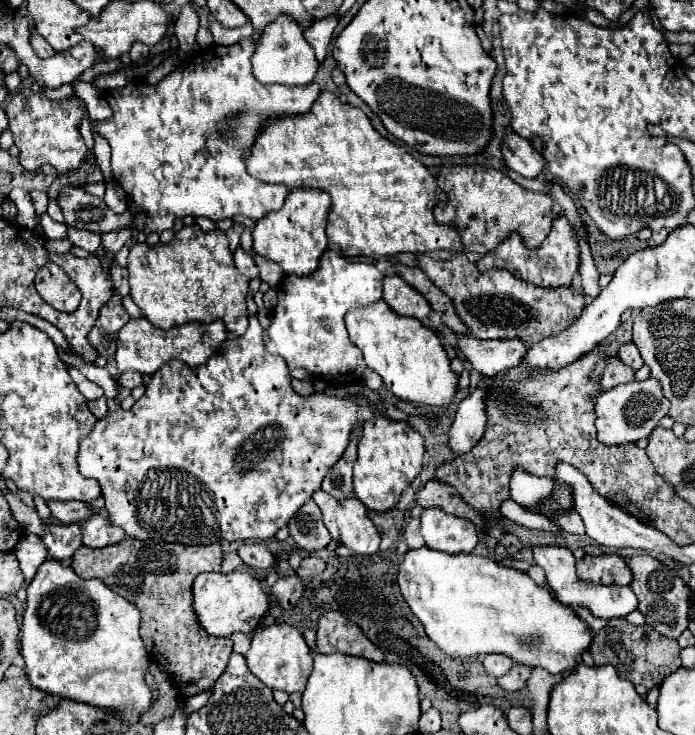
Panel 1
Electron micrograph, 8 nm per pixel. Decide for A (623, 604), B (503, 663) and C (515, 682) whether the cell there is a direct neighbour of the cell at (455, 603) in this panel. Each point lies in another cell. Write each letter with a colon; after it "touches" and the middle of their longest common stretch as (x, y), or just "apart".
A: touches (563, 604)
B: touches (500, 654)
C: touches (523, 664)

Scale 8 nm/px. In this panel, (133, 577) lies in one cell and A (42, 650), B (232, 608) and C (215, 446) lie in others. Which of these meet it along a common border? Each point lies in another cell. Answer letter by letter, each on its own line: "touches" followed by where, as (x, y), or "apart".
A: touches (120, 596)
B: touches (194, 611)
C: touches (170, 542)

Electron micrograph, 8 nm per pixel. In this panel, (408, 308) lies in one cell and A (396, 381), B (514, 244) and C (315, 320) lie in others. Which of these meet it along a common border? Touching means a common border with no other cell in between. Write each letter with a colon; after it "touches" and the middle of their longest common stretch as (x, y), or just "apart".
A: touches (398, 312)
B: apart
C: touches (381, 287)

